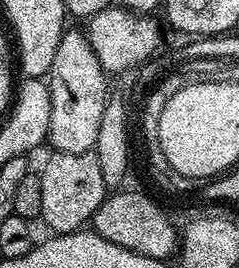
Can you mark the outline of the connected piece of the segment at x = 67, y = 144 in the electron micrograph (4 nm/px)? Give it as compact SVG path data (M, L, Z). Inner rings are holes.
M73 28L66 29L65 33L61 35L59 40L59 48L55 52L55 60L51 64L47 75L47 85L49 88L49 95L51 96L51 124L49 125L49 137L47 139L48 145L53 145L52 149L59 154L66 154L67 152L75 152L76 154L90 153L97 145L97 137L99 136L99 120L103 120L103 108L107 101L107 93L105 94L105 81L107 81L107 75L105 69L99 64L99 60L95 56L95 52L91 48L89 43L88 33L82 32L81 34Z

